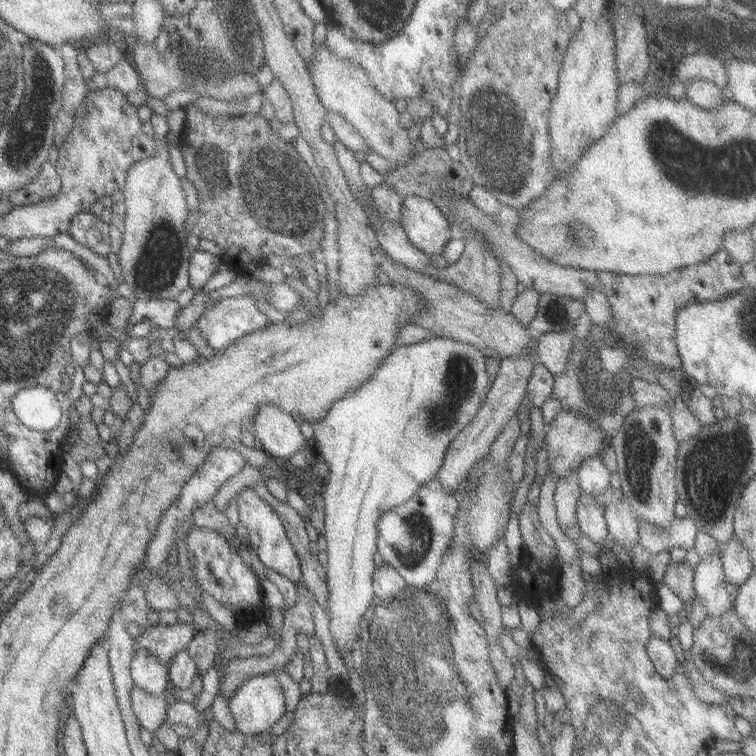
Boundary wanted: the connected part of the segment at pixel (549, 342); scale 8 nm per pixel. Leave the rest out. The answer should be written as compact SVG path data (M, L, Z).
M574 330L542 334L536 341L537 362L542 363L555 377L561 375L573 344Z

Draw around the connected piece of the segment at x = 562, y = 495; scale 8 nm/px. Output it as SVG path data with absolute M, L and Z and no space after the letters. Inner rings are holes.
M576 470L557 480L553 494L557 521L564 534L571 539L582 536L577 523L577 504L580 495L581 491Z

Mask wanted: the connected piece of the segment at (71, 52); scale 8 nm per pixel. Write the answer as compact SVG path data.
M64 43L58 52L65 62L65 83L60 109L75 116L78 107L82 106L87 96L86 79L81 75L77 61L78 50L73 45Z

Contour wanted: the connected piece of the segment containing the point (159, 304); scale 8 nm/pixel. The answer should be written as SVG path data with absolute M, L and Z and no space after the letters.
M156 298L152 300L136 299L129 317L129 327L142 320L150 320L154 328L171 329L176 322L176 315L181 309L176 300Z

